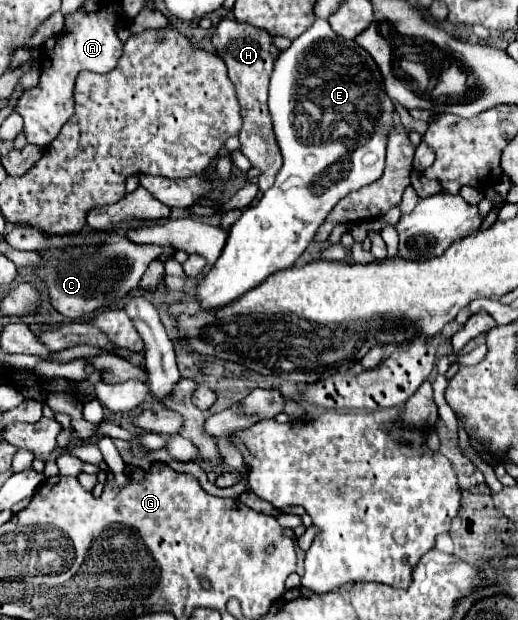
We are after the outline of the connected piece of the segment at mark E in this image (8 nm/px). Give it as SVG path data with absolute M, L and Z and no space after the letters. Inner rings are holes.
M317 18L313 26L295 38L293 44L277 58L269 84L269 112L273 116L275 136L283 154L283 166L273 188L263 192L259 204L247 208L231 226L227 244L217 264L197 286L197 298L205 308L229 304L247 290L261 284L269 274L291 268L315 238L319 226L337 206L337 202L349 192L379 180L385 168L385 148L395 114L393 100L383 88L383 76L371 54L355 40L337 36L323 18Z

